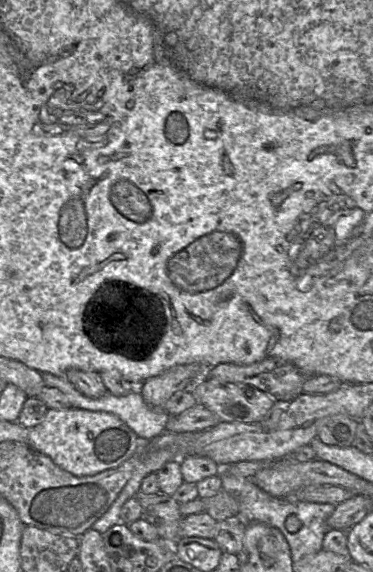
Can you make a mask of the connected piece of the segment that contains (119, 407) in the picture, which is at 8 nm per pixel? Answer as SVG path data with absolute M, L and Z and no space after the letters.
M41 373L41 376L46 387L57 388L67 396L72 408L116 415L136 433L141 442L149 441L166 430L166 424L170 415L165 408L155 408L148 405L141 395L139 386L135 387L135 390L126 396L116 397L106 390L102 397L91 399L78 392L65 376L55 376L49 373Z

